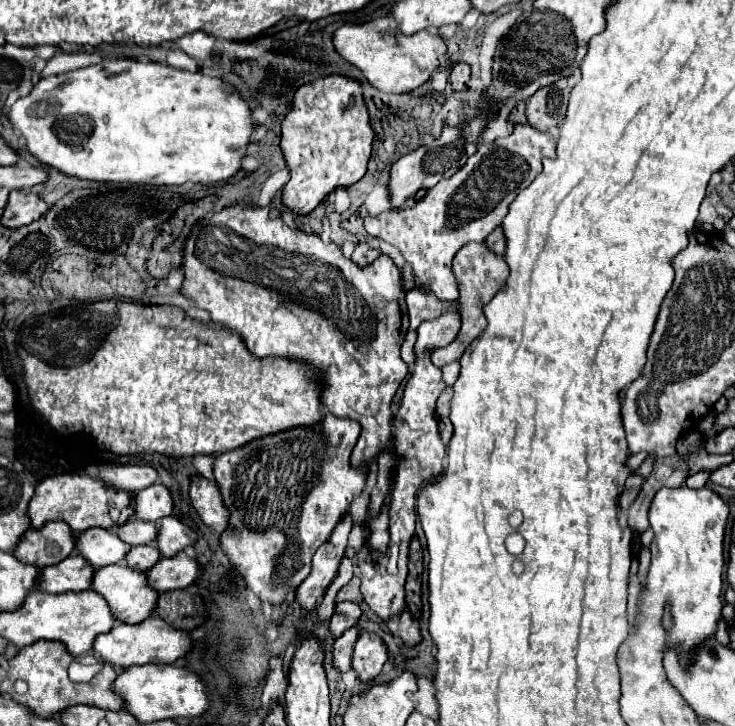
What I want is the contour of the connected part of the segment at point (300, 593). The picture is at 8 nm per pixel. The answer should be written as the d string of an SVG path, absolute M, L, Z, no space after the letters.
M347 513L343 517L343 521L335 527L331 539L317 549L317 553L313 557L313 569L311 569L309 577L295 591L295 603L303 611L307 611L307 613L315 611L317 601L325 595L327 587L335 579L341 557L345 555L349 531L351 531L351 517Z

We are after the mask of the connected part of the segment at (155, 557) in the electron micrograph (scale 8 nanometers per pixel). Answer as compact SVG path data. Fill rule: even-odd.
M137 545L131 547L131 553L127 553L127 567L135 571L145 571L153 567L161 559L161 553L155 545Z

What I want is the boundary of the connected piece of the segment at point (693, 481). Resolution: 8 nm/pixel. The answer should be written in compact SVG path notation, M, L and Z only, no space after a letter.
M701 471L701 473L691 475L685 483L687 483L687 487L689 487L689 489L701 489L701 487L705 487L707 479L709 479L709 471Z

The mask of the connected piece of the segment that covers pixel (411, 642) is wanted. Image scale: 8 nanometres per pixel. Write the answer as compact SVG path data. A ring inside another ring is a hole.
M405 609L401 617L391 617L387 621L387 627L391 629L391 633L405 645L405 647L417 647L421 643L421 631L419 631L419 623L409 615L409 611Z

